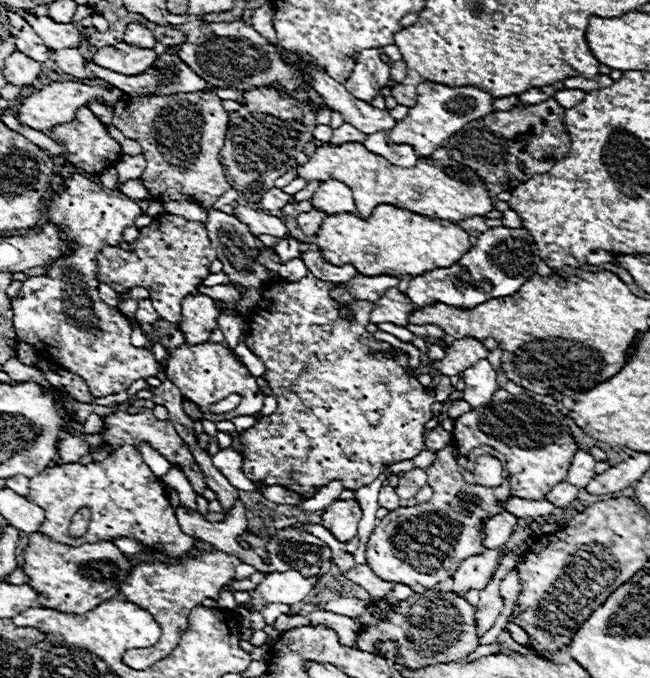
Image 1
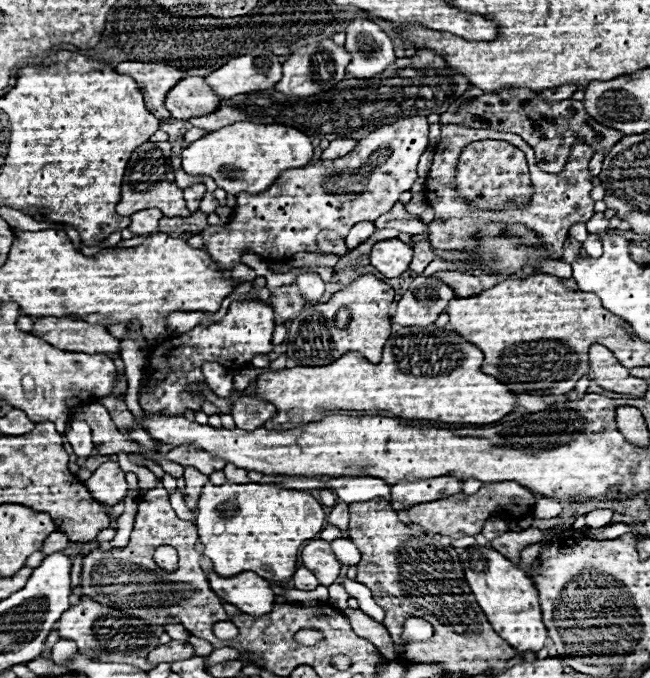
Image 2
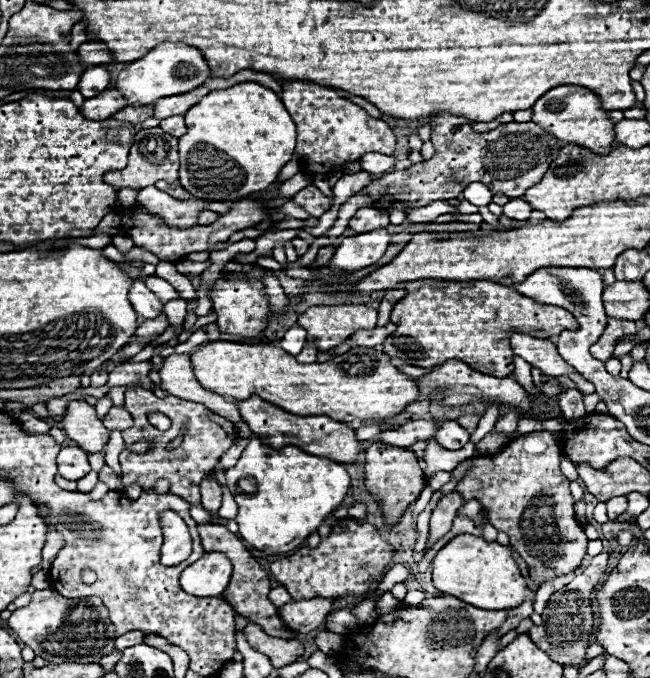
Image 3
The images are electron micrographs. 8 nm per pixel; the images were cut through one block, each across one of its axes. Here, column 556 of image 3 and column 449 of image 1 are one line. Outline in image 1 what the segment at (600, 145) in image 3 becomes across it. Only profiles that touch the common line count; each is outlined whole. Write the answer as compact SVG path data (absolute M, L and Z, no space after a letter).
M418 84L418 104L408 112L404 120L398 120L396 128L388 134L390 144L408 144L420 158L432 156L436 148L440 148L448 138L452 138L458 130L462 130L468 122L480 120L494 112L492 102L496 98L474 86L448 88L444 84Z

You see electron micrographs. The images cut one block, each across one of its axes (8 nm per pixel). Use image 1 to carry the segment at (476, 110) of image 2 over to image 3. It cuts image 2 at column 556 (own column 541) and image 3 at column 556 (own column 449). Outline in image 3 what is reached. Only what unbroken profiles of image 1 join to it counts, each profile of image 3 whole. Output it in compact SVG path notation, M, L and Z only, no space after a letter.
M446 112L432 116L430 126L432 126L432 142L434 142L436 154L430 160L412 164L406 170L388 172L380 180L374 180L370 186L366 186L360 194L354 194L348 202L340 206L338 220L324 236L326 238L342 236L356 208L364 208L364 206L382 208L382 210L418 208L434 200L456 198L472 182L482 182L492 192L502 192L510 198L520 198L530 186L542 180L544 172L548 170L550 162L556 156L556 150L564 146L560 140L546 134L540 126L532 122L500 124L500 128L486 134L476 134L470 124L472 122L464 120L462 116L452 116Z

